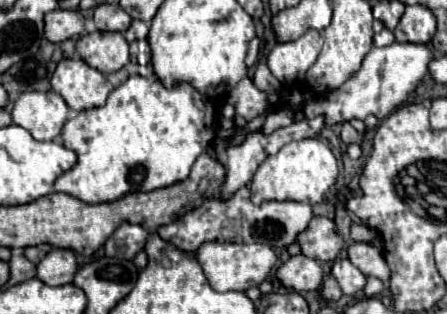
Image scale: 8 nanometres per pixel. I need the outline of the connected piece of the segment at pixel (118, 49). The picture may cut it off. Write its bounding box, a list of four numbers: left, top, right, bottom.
[75,32,129,76]

